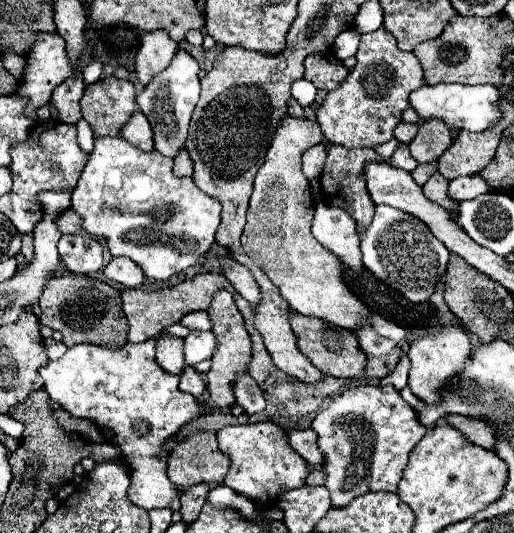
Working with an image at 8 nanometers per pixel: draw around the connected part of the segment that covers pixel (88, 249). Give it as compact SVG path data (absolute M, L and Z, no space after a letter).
M65 234L59 240L59 256L71 274L95 274L103 266L103 246L87 234Z

